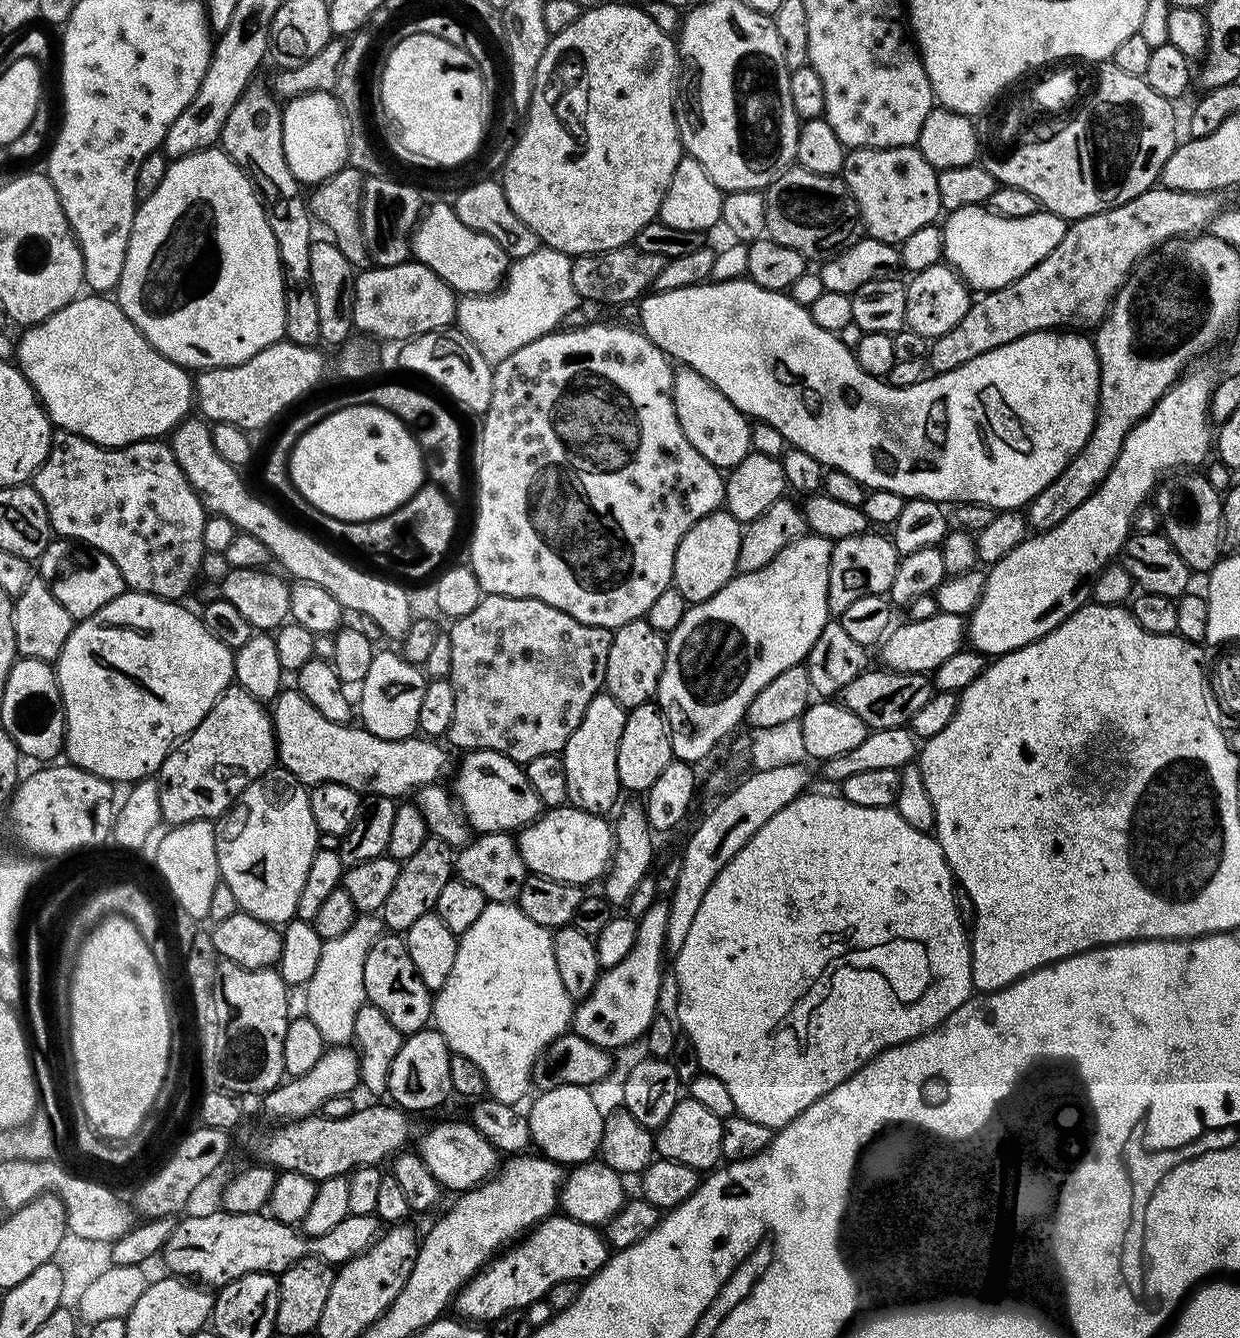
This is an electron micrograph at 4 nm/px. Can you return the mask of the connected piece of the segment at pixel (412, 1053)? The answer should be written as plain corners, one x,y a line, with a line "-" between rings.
429,1026
420,1032
404,1036
404,1044
398,1050
398,1058
394,1058
394,1066
390,1066
387,1095
397,1108
409,1114
428,1112
436,1108
447,1096
453,1095
450,1082
450,1058
447,1042
435,1027

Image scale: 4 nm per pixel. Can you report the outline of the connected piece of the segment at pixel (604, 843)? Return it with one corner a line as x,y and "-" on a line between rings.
565,806
541,811
533,824
519,829
515,841
529,873
554,878
563,884
588,886
591,880
599,881
612,863
611,823
603,815
581,808

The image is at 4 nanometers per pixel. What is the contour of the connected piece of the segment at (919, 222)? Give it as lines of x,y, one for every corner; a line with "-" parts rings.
909,146
906,148
854,148
845,155
842,179
848,183
848,188
856,200
856,204
860,207
860,216
864,220
865,233
867,233
871,239
881,240
887,244
894,244
898,246
906,238
910,238
910,234
915,234
917,230
922,230
922,226
937,223
942,209
940,203
938,202
938,178
936,177
936,173
937,169
932,168
930,166
930,162
926,162
926,158
922,158
920,149
915,146

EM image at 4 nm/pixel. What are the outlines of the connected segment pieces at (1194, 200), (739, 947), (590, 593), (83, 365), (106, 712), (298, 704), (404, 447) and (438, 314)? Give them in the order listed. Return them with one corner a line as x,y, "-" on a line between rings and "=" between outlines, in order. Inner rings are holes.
1163,186
1147,188
1138,198
1126,202
1117,208
1106,210
1102,214
1090,214
1081,220
1073,220
1065,227
1062,242
1038,266
1034,266
1022,278
1010,282
997,292
985,292
973,299
970,310
966,310
966,318
954,326
954,330
946,330
944,336
931,341
926,357
926,364
933,373
958,370
958,366
966,366
981,354
990,354
990,350
998,350
998,346
1006,346
1026,334
1050,332
1053,330
1095,330
1100,327
1112,300
1118,290
1127,282
1132,269
1141,263
1159,244
1172,240
1175,236
1187,238
1200,234
1204,228
1220,212
1220,200
1216,192
1183,192
1170,190
=
840,794
812,795
802,795
790,802
790,806
778,810
778,814
774,814
774,818
770,818
734,858
730,858
722,874
718,874
710,890
706,890
702,906
698,906
698,914
694,922
690,922
682,950
674,954
676,988
680,991
674,1020
679,1031
693,1044
701,1069
726,1086
737,1113
773,1130
786,1128
806,1110
806,1106
814,1106
822,1094
830,1094
834,1086
846,1082
846,1078
880,1052
939,1028
941,1022
954,1014
954,1010
967,1002
974,992
970,936
954,906
957,885
940,843
929,833
914,830
914,826
909,826
896,813
895,807
854,806
854,802
845,800
=
584,324
581,328
567,328
546,334
542,338
530,342
530,346
522,346
522,350
514,350
514,354
510,354
510,358
501,360
495,365
492,373
490,406
482,413
484,425
481,426
480,437
476,440
476,525
472,528
472,561
470,561
470,567
472,573
478,578
481,593
489,596
509,596
510,598
534,598
570,614
570,618
578,618
578,622
583,624
615,630
622,627
626,622
647,617
650,605
658,598
658,594
662,594
662,590
673,587
674,554
678,550
678,542
682,542
686,530
690,530
690,526
694,526
694,522
706,518
712,512
721,511
724,504
725,477
722,475
721,469
715,468
710,462
706,462
706,458
702,458
702,454
698,454
698,450
694,450
694,446
690,446
690,442
686,442
686,434
682,434
682,426
678,426
678,414
674,410
674,398
672,397
673,365
670,363
669,357
665,356
664,351
658,346
654,346
654,342
650,342
650,338
644,335
643,331
637,330
635,327
633,327
634,329
623,328
620,324
=
84,294
72,300
62,310
50,314
50,318
43,320
41,324
33,324
25,327
21,336
18,336
18,343
15,345
15,363
21,372
24,373
29,384
31,384
41,404
44,405
48,419
52,421
57,429
73,432
90,442
100,445
102,448
124,448
127,444
133,444
139,440
155,440
164,438
171,433
172,429
189,415
188,411
194,408
194,380
191,375
173,360
167,360
157,352
153,344
145,338
126,318
126,314
120,309
115,299
104,294
=
126,590
114,602
106,602
98,614
87,616
84,620
79,621
73,627
70,638
66,638
66,646
62,646
62,654
54,662
58,686
62,694
64,703
64,721
66,730
64,731
64,751
67,763
78,766
90,774
98,774
103,780
129,781
135,782
144,780
148,777
155,777
164,765
164,759
168,757
169,752
176,747
177,743
190,735
206,718
206,714
218,702
220,695
226,691
234,680
234,652
233,649
227,648
210,630
206,630
203,619
196,616
188,608
183,608
183,603
174,600
163,600
150,594
133,592
=
295,690
281,691
270,708
272,728
276,732
276,754
279,767
285,768
294,778
298,778
305,786
315,786
326,782
338,782
342,786
350,786
361,794
375,794
378,796
391,796
404,798
409,794
427,786
435,784
441,779
444,767
448,764
448,756
439,748
437,741
432,738
419,738
415,735
407,736
404,740
383,740
370,734
363,726
352,728
351,723
339,724
330,722
301,692
=
348,404
344,408
337,407
326,418
322,418
312,428
307,428
298,438
298,442
292,448
292,453
288,456
288,476
292,480
292,485
296,487
299,499
305,500
312,508
317,508
324,516
333,516
336,522
341,520
376,520
380,516
390,514
395,508
400,508
408,503
408,499
415,494
426,480
426,469
424,466
424,455
420,452
419,439
414,435
413,429
399,420
393,412
387,412
384,408
379,408
376,404
=
409,258
398,266
373,266
363,269
352,285
352,327
373,341
412,340
415,336
453,327
457,303
458,293
442,282
430,266
418,264
415,259

